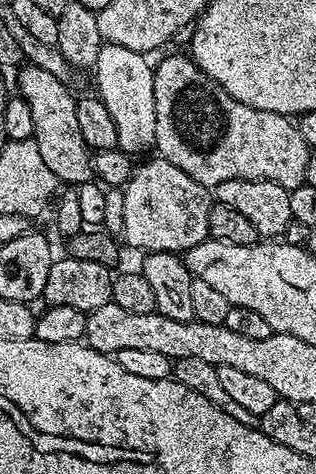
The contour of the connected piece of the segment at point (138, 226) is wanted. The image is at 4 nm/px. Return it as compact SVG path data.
M155 158L145 164L137 163L132 170L132 176L123 186L122 198L122 240L125 245L132 248L141 248L141 253L149 252L175 252L183 254L198 246L203 240L209 239L208 226L210 224L210 210L214 203L209 189L204 185L194 182L186 170L178 170L166 159Z

